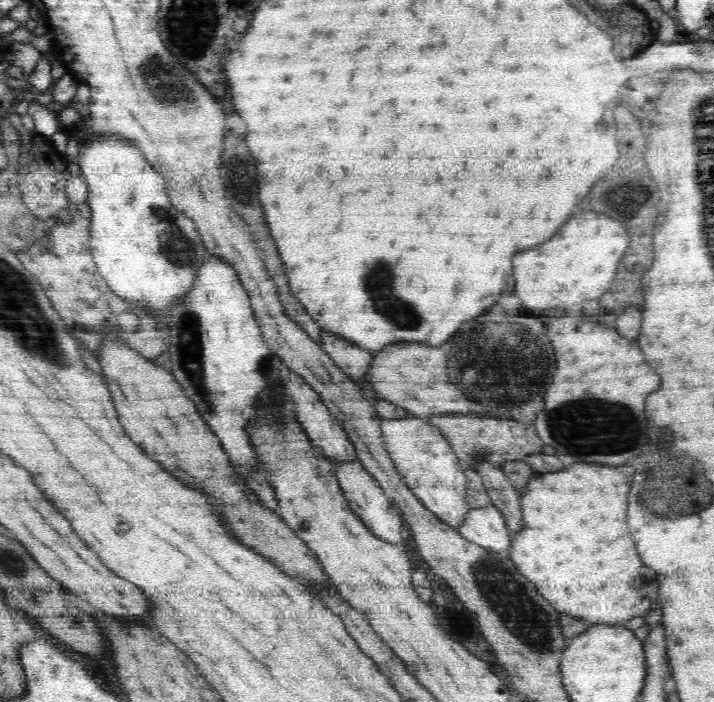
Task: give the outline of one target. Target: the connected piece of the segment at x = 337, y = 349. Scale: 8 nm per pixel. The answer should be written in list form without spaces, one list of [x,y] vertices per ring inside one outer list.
[[[321,330],[319,344],[346,375],[362,386],[370,400],[379,399],[371,390],[369,382],[365,382],[365,376],[372,360],[369,350],[343,339],[340,335],[324,330]]]

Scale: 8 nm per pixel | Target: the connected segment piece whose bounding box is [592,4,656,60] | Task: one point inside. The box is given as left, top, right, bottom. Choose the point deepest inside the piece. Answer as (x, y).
(634, 33)

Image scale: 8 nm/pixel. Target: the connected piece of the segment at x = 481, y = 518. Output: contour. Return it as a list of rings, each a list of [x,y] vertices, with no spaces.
[[[491,503],[470,509],[456,530],[462,538],[494,552],[505,553],[510,547],[512,533],[506,527],[504,515]]]

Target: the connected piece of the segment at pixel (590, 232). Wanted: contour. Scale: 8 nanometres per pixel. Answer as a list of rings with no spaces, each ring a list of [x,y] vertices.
[[[582,214],[570,218],[556,236],[542,246],[514,256],[514,294],[528,310],[566,309],[583,300],[597,299],[610,288],[618,263],[628,248],[628,240],[626,228],[608,216]]]

